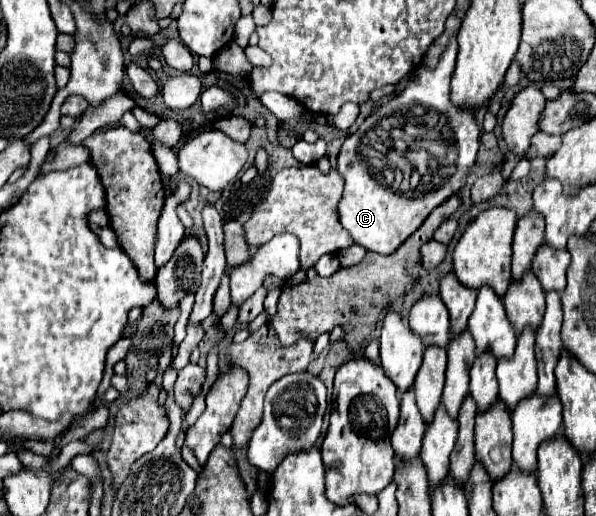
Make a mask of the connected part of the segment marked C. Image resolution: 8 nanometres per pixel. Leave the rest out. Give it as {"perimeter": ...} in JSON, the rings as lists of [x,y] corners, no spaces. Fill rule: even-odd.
{"perimeter":[[[450,43],[450,45],[446,47],[446,51],[442,53],[442,57],[440,57],[436,69],[430,70],[424,69],[424,67],[418,69],[418,67],[416,67],[413,73],[415,79],[410,81],[410,85],[408,85],[396,99],[388,101],[388,103],[382,105],[376,113],[372,113],[372,115],[360,125],[360,129],[358,129],[352,137],[348,137],[348,139],[344,141],[344,145],[342,145],[342,149],[340,149],[338,157],[336,157],[334,169],[336,169],[336,171],[342,175],[342,179],[344,179],[344,193],[342,193],[342,199],[340,199],[340,203],[338,203],[340,223],[342,223],[342,227],[350,233],[350,237],[354,239],[354,243],[356,243],[356,245],[362,245],[362,247],[368,249],[368,251],[374,251],[374,253],[380,253],[380,255],[390,255],[390,253],[394,253],[394,251],[422,225],[422,221],[430,215],[430,211],[432,211],[434,207],[438,207],[438,205],[444,203],[450,195],[454,195],[456,191],[462,189],[462,185],[466,183],[468,173],[470,173],[472,167],[474,167],[476,153],[478,153],[478,145],[480,145],[478,125],[476,125],[474,115],[472,115],[470,111],[462,111],[462,109],[458,109],[456,105],[450,103],[450,84],[452,73],[454,73],[454,65],[456,65],[456,53],[458,53],[458,45],[456,45],[456,43]],[[402,163],[406,163],[406,165],[404,165],[406,171],[412,169],[408,177],[402,177],[402,175],[404,175],[404,173],[402,173]]]}

